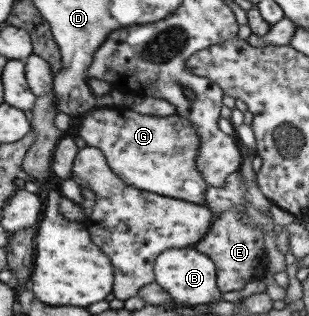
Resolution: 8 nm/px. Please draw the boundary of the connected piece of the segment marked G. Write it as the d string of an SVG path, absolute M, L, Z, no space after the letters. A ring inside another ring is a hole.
M95 107L90 114L83 116L81 125L80 138L87 146L98 148L109 168L128 185L206 206L209 185L195 164L200 136L185 117L178 114L154 117L124 107Z

